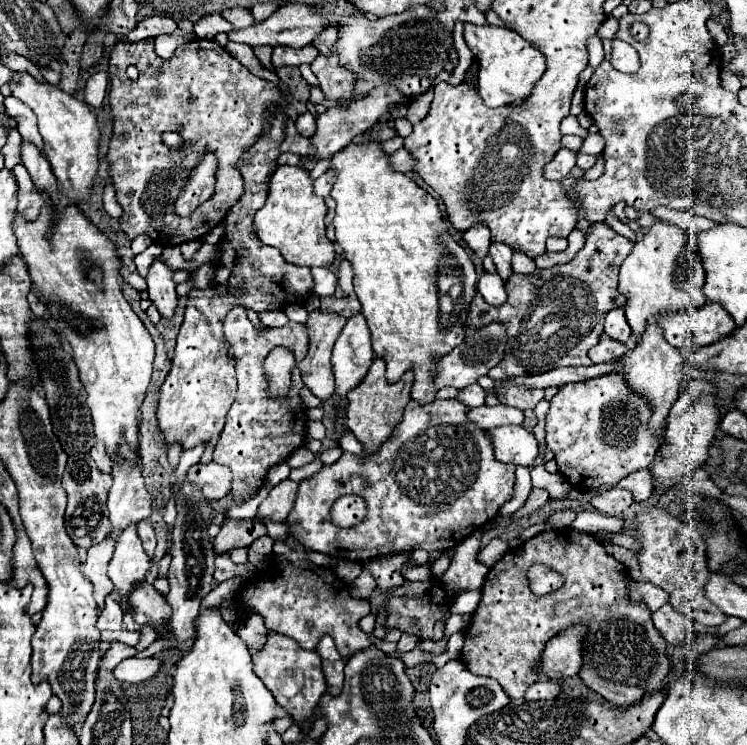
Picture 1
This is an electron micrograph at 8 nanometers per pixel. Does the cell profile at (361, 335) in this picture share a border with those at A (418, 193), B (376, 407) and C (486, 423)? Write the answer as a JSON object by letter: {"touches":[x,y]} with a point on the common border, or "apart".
{"A":{"touches":[370,332]},"B":{"touches":[361,380]},"C":"apart"}

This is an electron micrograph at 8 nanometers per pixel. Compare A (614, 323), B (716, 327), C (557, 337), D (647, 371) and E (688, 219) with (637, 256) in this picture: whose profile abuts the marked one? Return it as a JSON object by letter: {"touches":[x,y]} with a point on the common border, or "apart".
{"A":{"touches":[628,323]},"B":{"touches":[679,310]},"C":{"touches":[617,276]},"D":{"touches":[643,330]},"E":{"touches":[676,224]}}

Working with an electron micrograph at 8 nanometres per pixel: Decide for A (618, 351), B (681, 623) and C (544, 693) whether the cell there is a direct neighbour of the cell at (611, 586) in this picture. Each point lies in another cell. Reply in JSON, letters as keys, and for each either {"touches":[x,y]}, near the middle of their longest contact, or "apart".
{"A":"apart","B":{"touches":[658,630]},"C":{"touches":[530,686]}}

